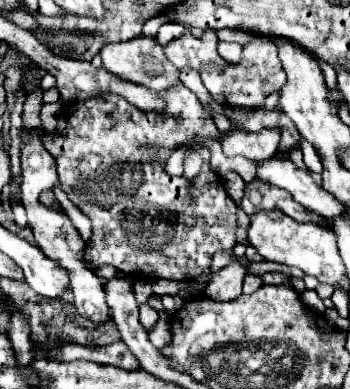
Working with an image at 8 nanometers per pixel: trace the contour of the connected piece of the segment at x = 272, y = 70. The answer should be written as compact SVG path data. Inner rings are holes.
M186 31L182 37L178 37L172 43L168 43L164 47L164 53L166 53L168 61L174 67L178 67L178 69L184 69L184 67L196 69L200 73L200 77L202 77L204 87L212 95L212 99L224 101L228 105L262 107L264 97L274 93L274 91L278 91L278 89L282 89L282 85L286 83L286 73L282 69L282 63L278 61L278 47L274 43L262 41L262 39L256 39L256 41L248 43L244 47L242 61L236 63L236 65L226 63L218 55L216 45L218 45L218 37L216 37L214 31L206 31L200 39L192 37L192 33Z

